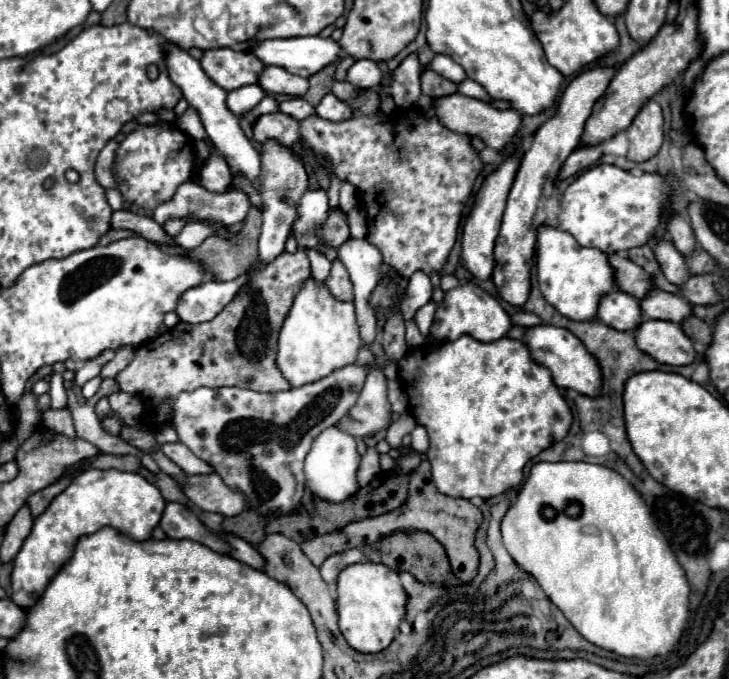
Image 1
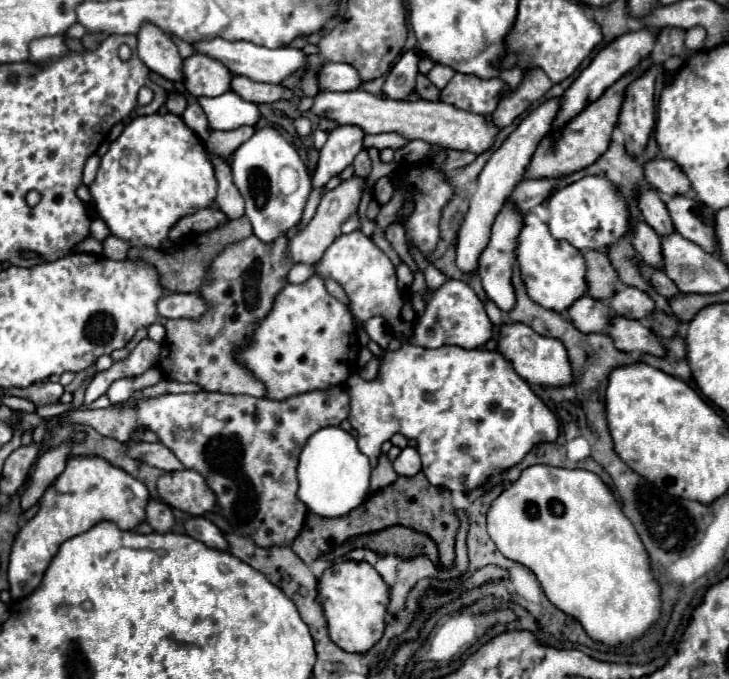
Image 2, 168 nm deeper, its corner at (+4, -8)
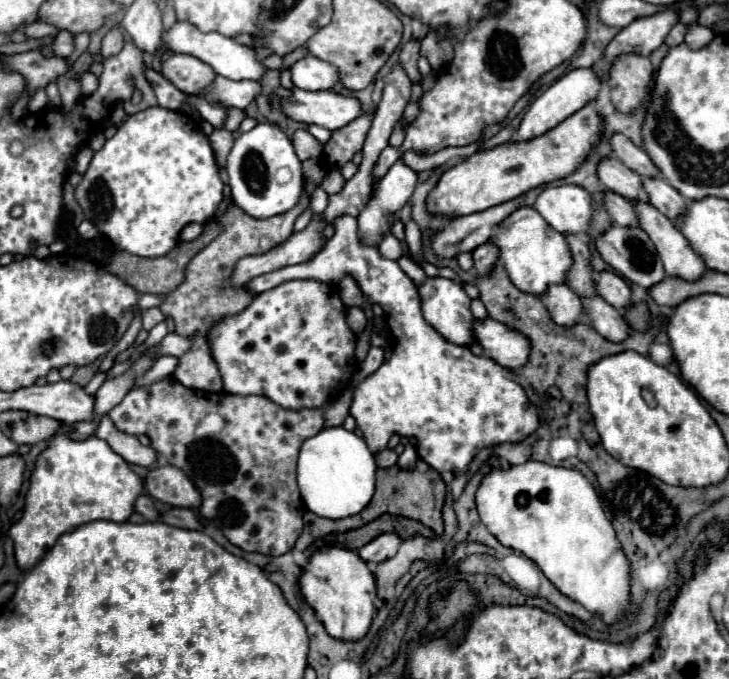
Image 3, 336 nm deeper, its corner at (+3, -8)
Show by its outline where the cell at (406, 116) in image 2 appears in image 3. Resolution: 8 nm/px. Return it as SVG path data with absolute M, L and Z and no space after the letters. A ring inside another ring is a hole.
M293 89L293 99L283 99L281 109L287 117L301 123L315 123L329 131L341 129L363 113L357 97L335 91Z

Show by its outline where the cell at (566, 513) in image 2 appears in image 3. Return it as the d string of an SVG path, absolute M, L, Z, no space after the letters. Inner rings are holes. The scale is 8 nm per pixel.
M527 461L507 471L491 471L479 485L477 509L483 525L497 541L525 557L529 557L545 577L571 601L583 605L589 613L597 613L603 623L611 625L623 619L631 607L631 565L617 539L613 523L607 519L601 499L591 481L575 469L553 467L539 461Z

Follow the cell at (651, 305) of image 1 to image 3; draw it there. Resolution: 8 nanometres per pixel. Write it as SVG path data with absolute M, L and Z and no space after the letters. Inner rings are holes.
M609 271L597 275L597 295L603 297L615 309L629 309L633 305L629 283L623 277Z

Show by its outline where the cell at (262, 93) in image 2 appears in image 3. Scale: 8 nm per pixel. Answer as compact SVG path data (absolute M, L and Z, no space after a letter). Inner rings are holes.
M219 75L213 87L203 93L203 97L209 101L217 101L225 107L245 109L253 99L259 97L259 93L261 85L257 81L233 81Z

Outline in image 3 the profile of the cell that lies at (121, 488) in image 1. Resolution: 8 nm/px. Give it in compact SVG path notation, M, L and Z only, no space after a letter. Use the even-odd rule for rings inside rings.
M63 425L51 439L51 445L39 455L27 491L25 513L9 529L21 571L33 569L41 561L41 555L45 555L61 535L71 533L85 523L97 519L115 523L127 521L135 511L137 497L143 493L143 481L105 441L97 437L73 441L65 435L67 429L69 427Z

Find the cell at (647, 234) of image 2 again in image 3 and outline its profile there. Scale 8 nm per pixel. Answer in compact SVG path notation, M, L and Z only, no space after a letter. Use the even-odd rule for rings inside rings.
M607 191L605 193L605 209L611 215L615 225L619 225L619 227L639 227L637 213L635 213L631 201L627 201L625 197Z

